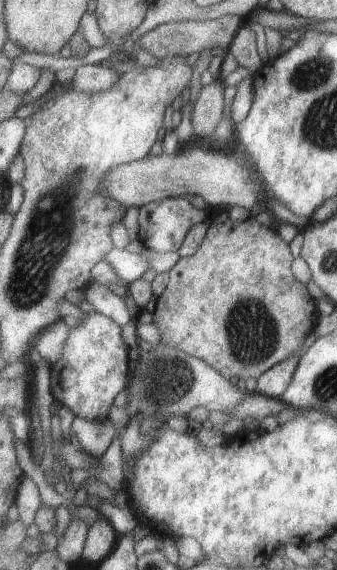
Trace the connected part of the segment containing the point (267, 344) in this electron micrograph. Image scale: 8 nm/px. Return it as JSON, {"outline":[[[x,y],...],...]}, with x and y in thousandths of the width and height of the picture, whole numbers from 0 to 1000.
{"outline":[[[757,379],[721,388],[677,382],[629,393],[593,435],[570,449],[534,451],[501,474],[496,504],[463,521],[457,547],[439,558],[475,581],[472,604],[540,612],[546,621],[605,632],[671,667],[688,660],[763,665],[887,614],[911,581],[935,575],[947,563],[938,525],[866,477],[872,454],[861,430],[837,421],[825,405],[783,398]]]}

